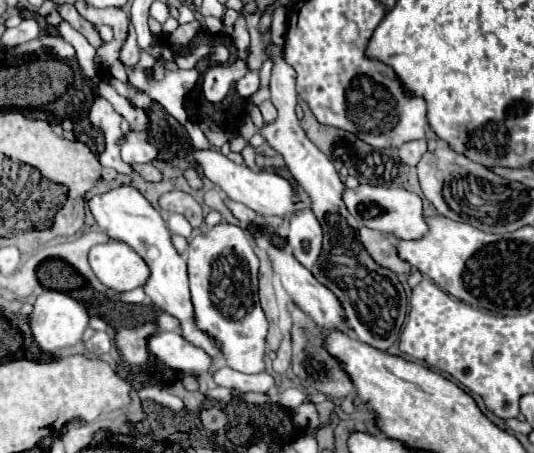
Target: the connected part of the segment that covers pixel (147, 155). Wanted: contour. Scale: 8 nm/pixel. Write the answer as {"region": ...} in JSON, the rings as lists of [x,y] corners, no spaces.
{"region":[[[148,130],[132,132],[122,144],[122,160],[126,164],[146,164],[158,156],[158,148],[150,142]]]}

